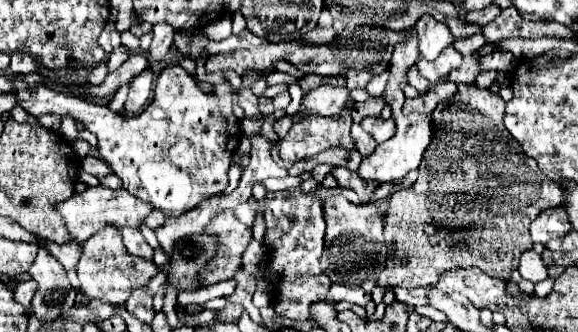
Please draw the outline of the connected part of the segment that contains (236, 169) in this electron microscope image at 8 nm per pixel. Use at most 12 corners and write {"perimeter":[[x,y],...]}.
{"perimeter":[[232,164],[228,170],[228,188],[224,194],[238,186],[242,168],[238,164]]}

